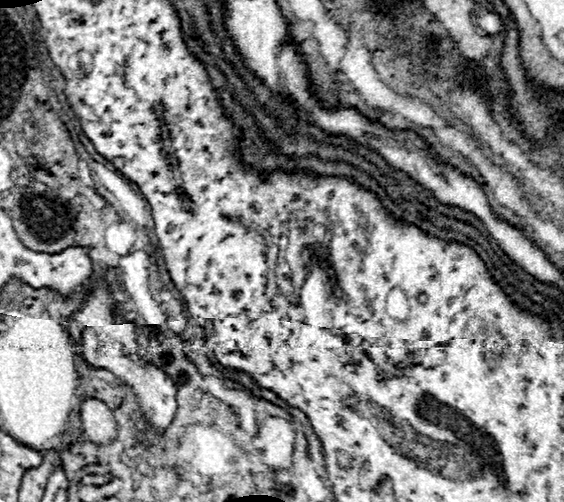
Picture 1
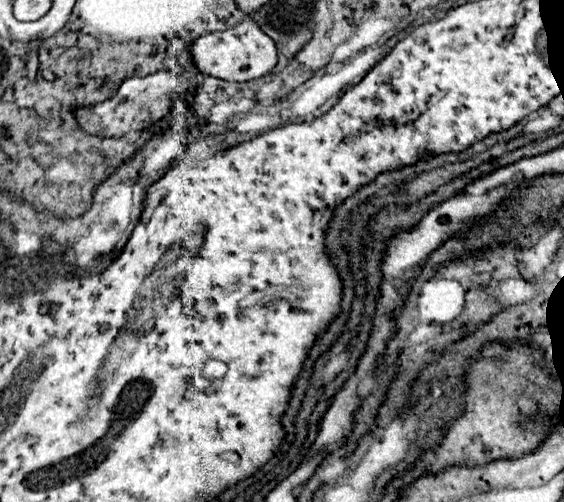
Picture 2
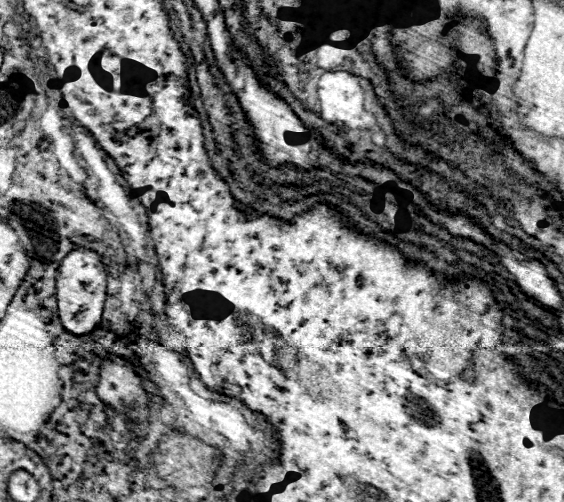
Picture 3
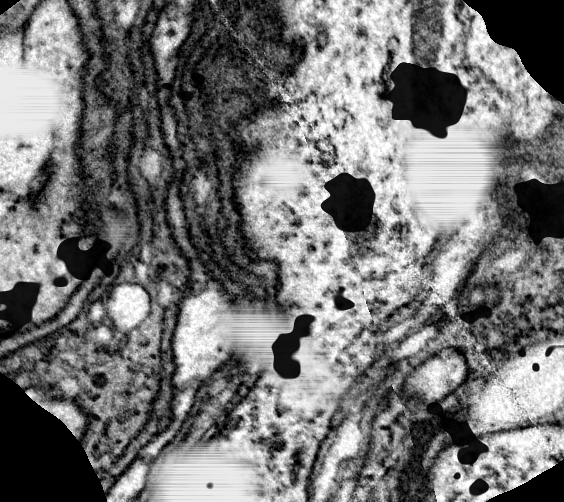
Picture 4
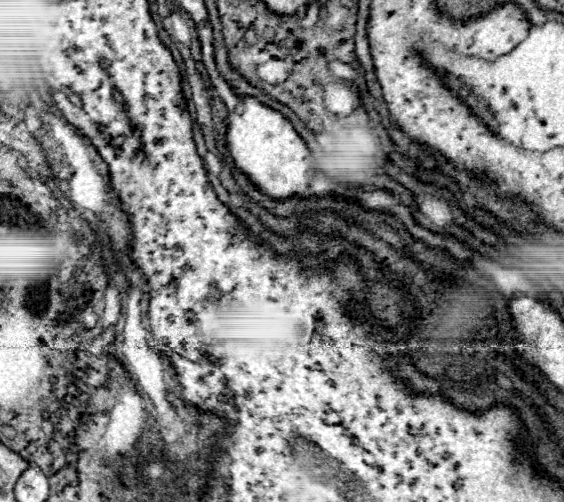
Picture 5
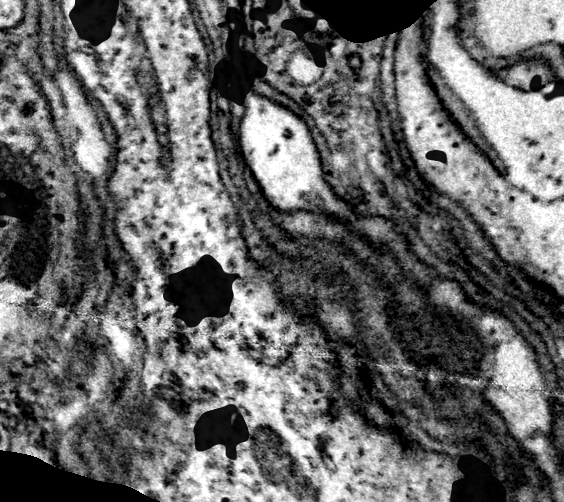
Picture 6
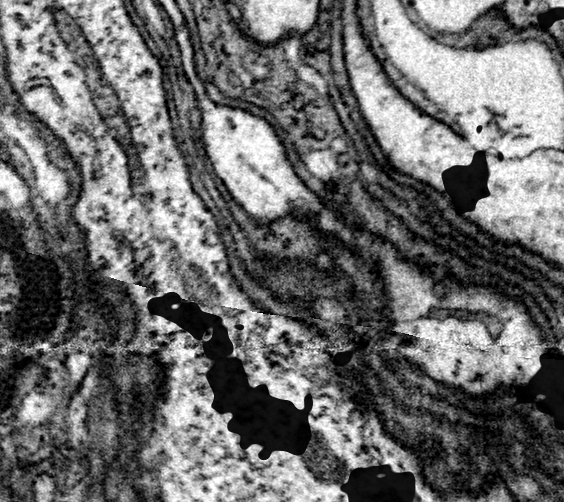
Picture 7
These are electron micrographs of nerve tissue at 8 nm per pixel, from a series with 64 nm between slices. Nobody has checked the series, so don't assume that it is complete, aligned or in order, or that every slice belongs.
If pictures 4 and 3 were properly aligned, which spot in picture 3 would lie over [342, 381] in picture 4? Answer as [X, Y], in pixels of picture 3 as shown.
[152, 224]

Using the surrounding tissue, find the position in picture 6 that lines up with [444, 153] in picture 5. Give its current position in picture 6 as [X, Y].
[458, 181]

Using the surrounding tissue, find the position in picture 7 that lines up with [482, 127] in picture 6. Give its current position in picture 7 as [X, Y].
[447, 94]

